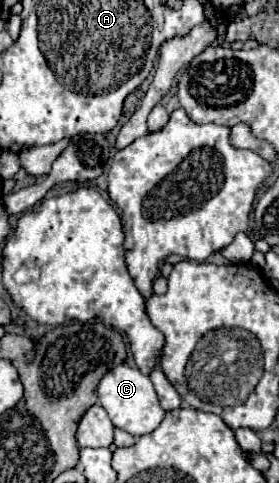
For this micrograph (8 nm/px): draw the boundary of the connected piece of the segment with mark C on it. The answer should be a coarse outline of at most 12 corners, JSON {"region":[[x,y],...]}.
{"region":[[125,362],[97,394],[113,426],[137,438],[165,418],[149,376]]}

